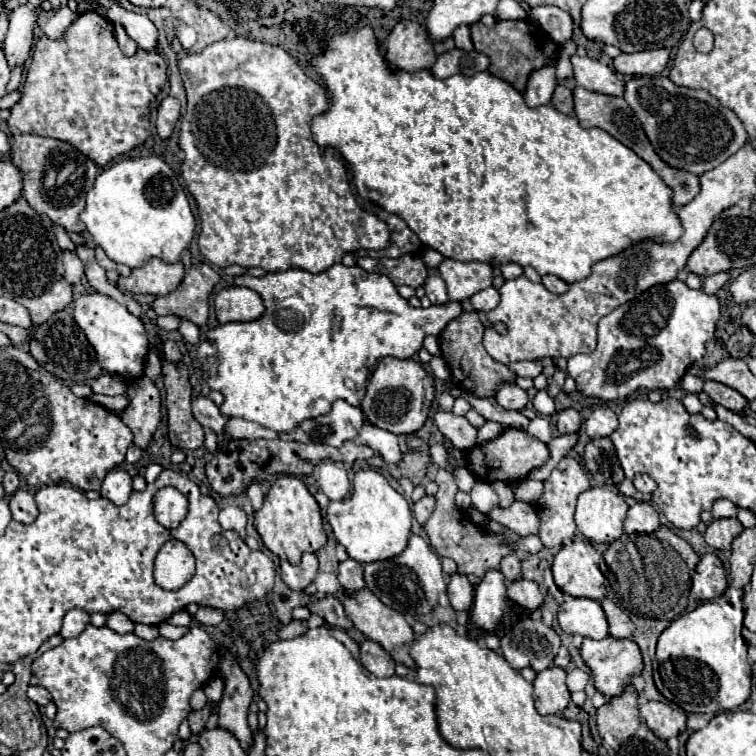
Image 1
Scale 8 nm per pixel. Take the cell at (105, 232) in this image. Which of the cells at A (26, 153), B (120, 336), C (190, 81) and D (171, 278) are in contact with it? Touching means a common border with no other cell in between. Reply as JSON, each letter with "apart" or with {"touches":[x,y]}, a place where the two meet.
{"A":{"touches":[84,203]},"B":"apart","C":{"touches":[191,201]},"D":{"touches":[159,258]}}

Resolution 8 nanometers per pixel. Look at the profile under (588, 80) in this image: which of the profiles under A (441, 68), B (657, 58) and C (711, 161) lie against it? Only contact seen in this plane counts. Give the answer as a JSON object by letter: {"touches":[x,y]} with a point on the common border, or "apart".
{"A":"apart","B":{"touches":[618,73]},"C":{"touches":[624,87]}}

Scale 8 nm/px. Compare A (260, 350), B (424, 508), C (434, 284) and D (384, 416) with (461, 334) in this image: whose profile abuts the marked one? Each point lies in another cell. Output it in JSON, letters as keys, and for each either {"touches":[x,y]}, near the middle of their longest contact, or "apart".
{"A":{"touches":[449,321]},"B":"apart","C":"apart","D":"apart"}

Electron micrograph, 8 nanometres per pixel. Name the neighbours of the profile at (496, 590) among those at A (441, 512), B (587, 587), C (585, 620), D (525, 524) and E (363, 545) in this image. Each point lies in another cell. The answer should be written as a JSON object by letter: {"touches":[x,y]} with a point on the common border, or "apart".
{"A":{"touches":[490,568]},"B":"apart","C":"apart","D":"apart","E":"apart"}

